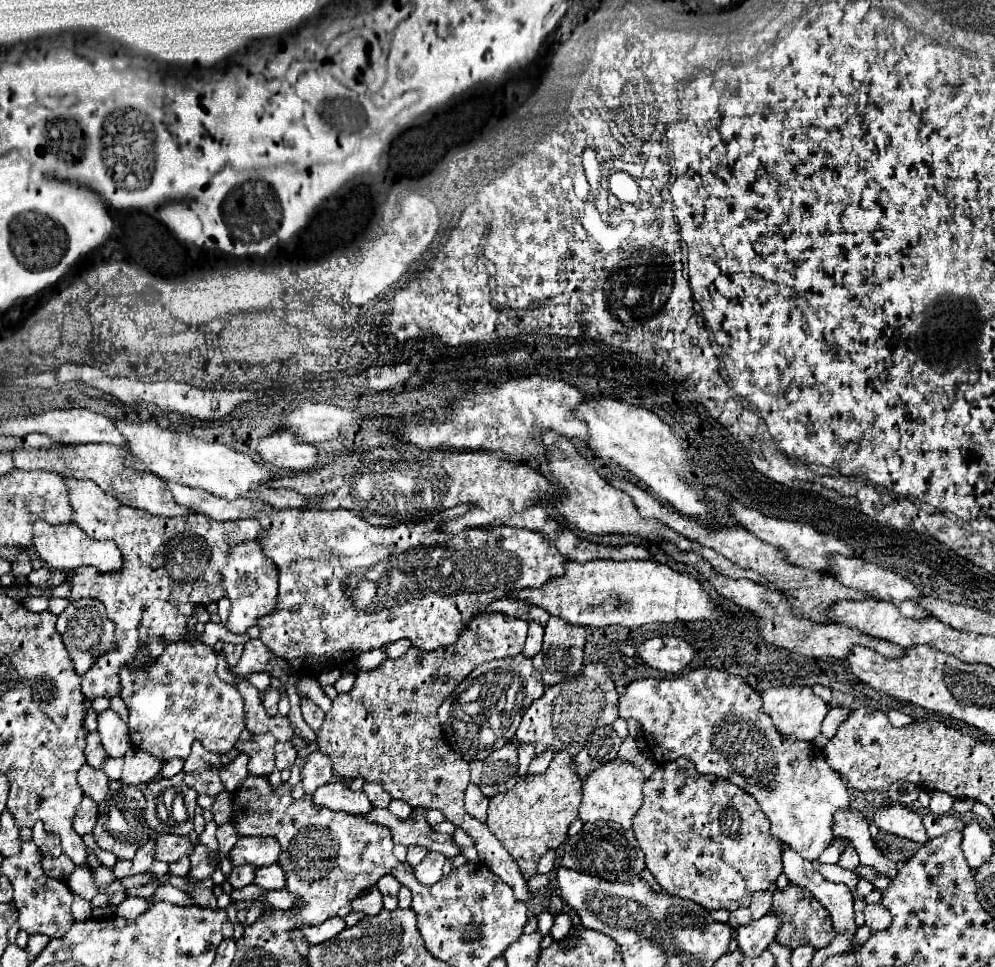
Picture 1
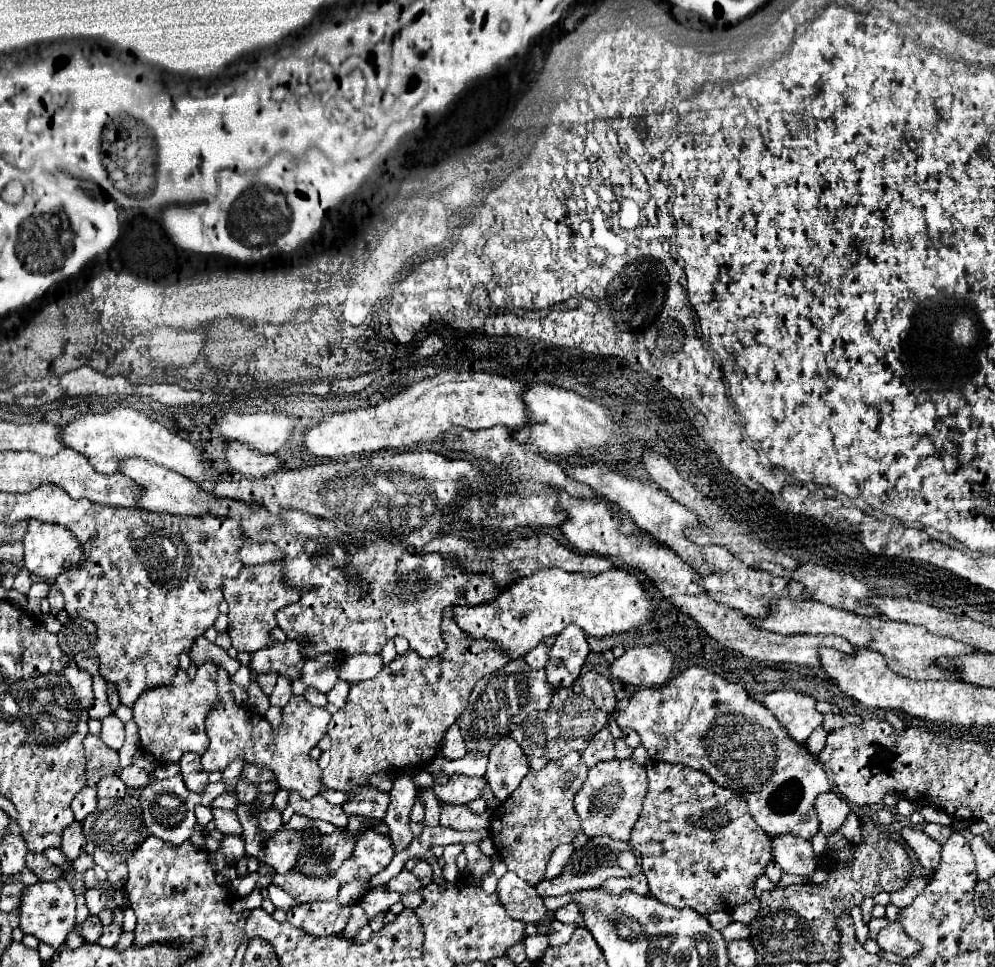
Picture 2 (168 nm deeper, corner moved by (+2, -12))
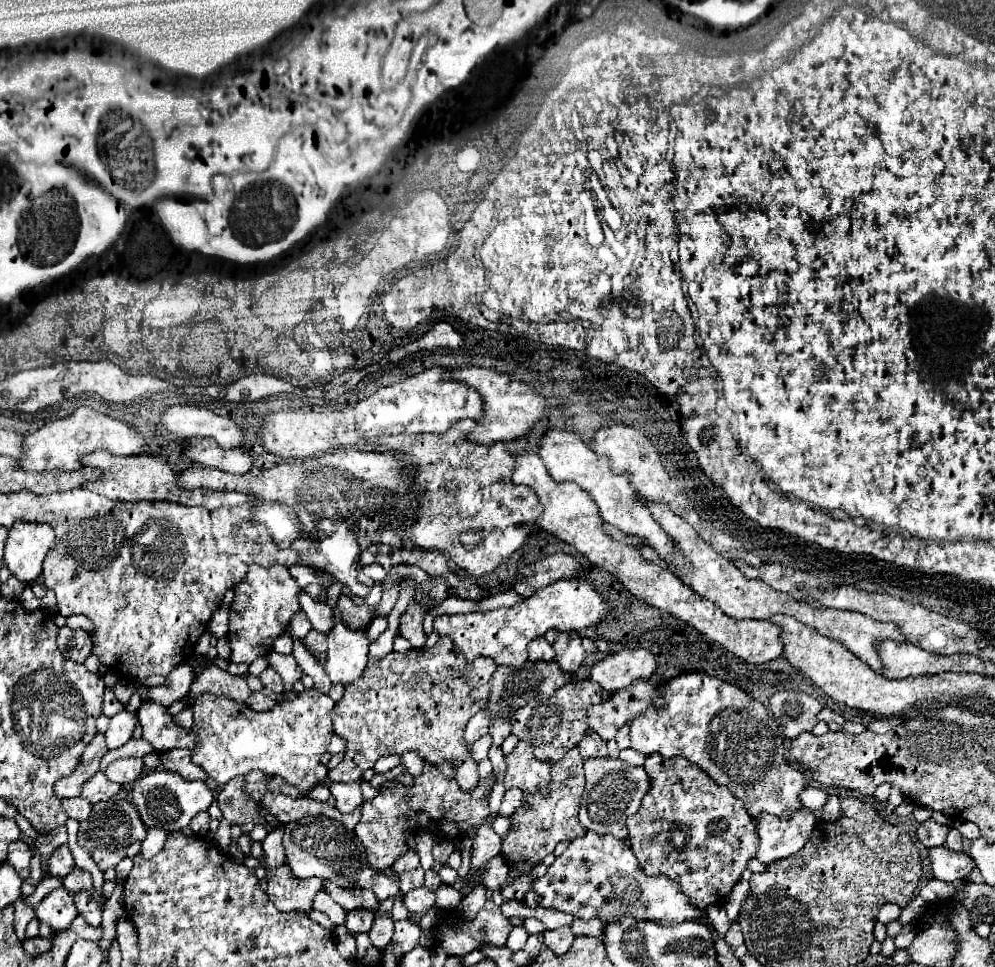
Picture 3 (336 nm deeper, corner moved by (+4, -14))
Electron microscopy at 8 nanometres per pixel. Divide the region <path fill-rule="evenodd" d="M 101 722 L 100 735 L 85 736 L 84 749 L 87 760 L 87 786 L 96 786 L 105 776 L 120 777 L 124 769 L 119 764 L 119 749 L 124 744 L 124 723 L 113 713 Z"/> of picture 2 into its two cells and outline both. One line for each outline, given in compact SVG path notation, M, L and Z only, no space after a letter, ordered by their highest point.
M113 713L107 715L101 722L101 732L98 735L103 743L114 749L114 751L119 752L122 745L124 744L126 732L124 731L124 723L119 721L119 718Z
M86 735L84 749L87 760L87 786L96 786L105 776L120 777L124 768L119 764L118 752L107 747L98 735Z

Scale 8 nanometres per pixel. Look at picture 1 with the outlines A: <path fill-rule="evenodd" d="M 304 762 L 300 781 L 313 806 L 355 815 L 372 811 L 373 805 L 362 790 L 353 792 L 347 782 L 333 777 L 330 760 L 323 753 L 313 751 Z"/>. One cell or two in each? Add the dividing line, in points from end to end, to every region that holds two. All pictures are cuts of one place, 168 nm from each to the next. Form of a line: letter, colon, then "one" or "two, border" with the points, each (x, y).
A: two, border (333, 778), (321, 784), (309, 794)

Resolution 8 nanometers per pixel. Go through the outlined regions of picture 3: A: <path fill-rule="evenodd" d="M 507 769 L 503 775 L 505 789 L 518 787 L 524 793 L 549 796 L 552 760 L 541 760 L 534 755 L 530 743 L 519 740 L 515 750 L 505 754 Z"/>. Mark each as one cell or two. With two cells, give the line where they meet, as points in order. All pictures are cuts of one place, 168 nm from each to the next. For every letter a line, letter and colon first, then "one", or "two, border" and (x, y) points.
A: one

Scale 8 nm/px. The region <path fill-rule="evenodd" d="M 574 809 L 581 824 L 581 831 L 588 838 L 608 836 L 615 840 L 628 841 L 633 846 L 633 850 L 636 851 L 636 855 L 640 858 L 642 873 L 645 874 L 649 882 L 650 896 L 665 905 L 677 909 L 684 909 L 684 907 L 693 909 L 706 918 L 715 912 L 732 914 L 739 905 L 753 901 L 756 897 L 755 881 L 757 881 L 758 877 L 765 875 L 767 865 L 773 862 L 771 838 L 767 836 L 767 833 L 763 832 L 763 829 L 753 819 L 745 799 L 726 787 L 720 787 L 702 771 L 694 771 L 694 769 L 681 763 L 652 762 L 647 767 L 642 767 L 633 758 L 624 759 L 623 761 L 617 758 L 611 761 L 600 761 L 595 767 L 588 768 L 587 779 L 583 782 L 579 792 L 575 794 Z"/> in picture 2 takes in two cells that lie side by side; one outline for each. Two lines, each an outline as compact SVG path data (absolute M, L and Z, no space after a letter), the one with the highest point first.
M633 758L600 761L595 767L588 768L587 779L574 797L574 809L581 831L588 838L608 836L629 842L631 831L641 814L647 788L646 767L638 765Z
M652 762L652 764L646 767L646 774L648 777L647 794L644 797L641 814L639 814L635 822L628 843L633 846L633 850L636 851L636 855L640 858L642 873L645 874L649 882L650 896L653 896L654 899L661 901L665 905L677 909L684 909L684 907L693 909L706 918L715 912L732 914L739 905L753 901L756 897L755 881L757 881L758 877L765 875L765 869L769 863L773 862L773 856L771 838L767 836L767 833L763 832L763 829L753 819L745 799L726 787L720 787L702 771L694 771L694 769L686 767L686 765L681 763Z

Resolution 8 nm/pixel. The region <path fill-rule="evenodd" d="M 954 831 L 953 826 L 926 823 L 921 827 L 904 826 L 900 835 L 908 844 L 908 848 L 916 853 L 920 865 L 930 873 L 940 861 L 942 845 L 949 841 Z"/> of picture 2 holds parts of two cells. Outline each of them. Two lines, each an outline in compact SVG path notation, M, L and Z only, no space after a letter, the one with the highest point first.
M926 823L921 826L922 831L926 833L928 837L934 839L939 845L944 845L949 841L949 837L954 833L953 826L945 826L937 823Z
M904 826L900 835L908 844L908 848L916 853L920 865L927 869L929 873L932 872L940 861L942 845L928 837L921 827Z

